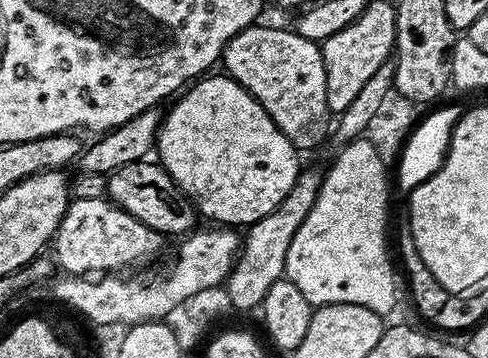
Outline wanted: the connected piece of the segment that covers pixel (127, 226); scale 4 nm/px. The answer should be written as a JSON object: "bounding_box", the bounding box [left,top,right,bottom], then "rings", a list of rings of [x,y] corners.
{"bounding_box":[52,199,163,277],"rings":[[[75,199],[67,208],[58,227],[58,233],[52,241],[52,252],[56,257],[57,267],[63,273],[85,277],[87,274],[118,274],[121,268],[134,270],[137,264],[150,260],[162,248],[163,233],[144,226],[132,214],[118,207],[109,199]]]}

